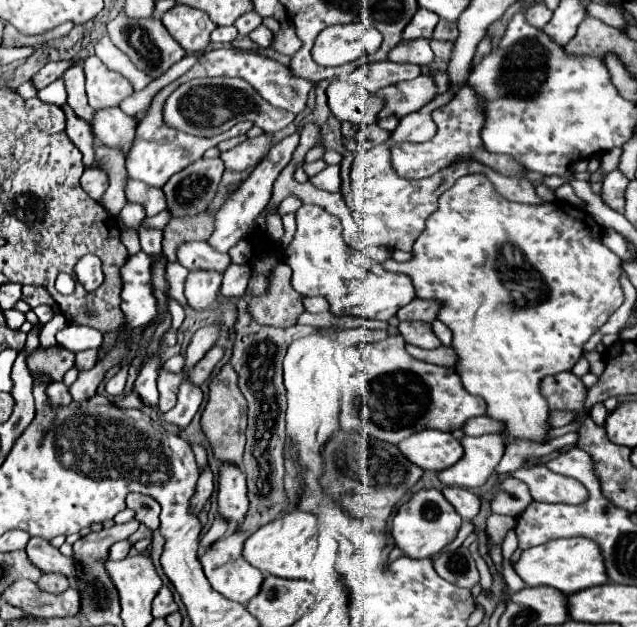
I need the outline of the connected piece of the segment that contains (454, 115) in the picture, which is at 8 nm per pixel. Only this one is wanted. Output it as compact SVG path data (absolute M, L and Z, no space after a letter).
M465 85L463 89L459 89L455 93L455 97L447 105L435 109L433 121L437 125L437 133L431 141L427 141L427 143L401 143L391 149L391 155L393 155L391 165L399 177L423 179L427 175L441 171L443 167L449 167L449 165L461 161L461 159L475 159L505 177L525 179L525 173L527 173L525 167L519 167L519 163L515 163L509 155L495 155L495 153L485 151L483 141L481 141L481 127L485 121L485 111L483 111L479 93L473 87Z

